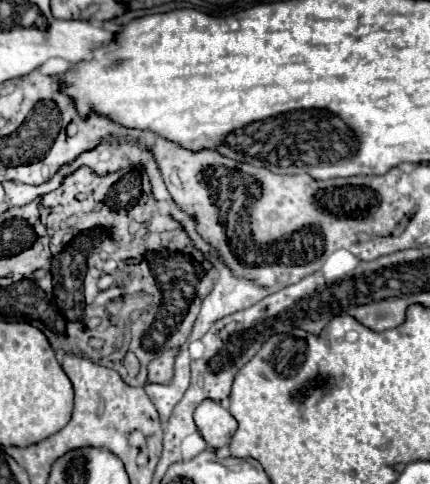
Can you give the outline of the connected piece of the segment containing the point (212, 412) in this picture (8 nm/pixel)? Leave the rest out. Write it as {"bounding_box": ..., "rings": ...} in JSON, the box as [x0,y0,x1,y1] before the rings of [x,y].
{"bounding_box":[194,400,238,450],"rings":[[[204,400],[202,404],[198,404],[194,412],[194,422],[204,442],[212,450],[228,446],[230,438],[234,436],[234,430],[238,428],[232,414],[214,400]]]}

